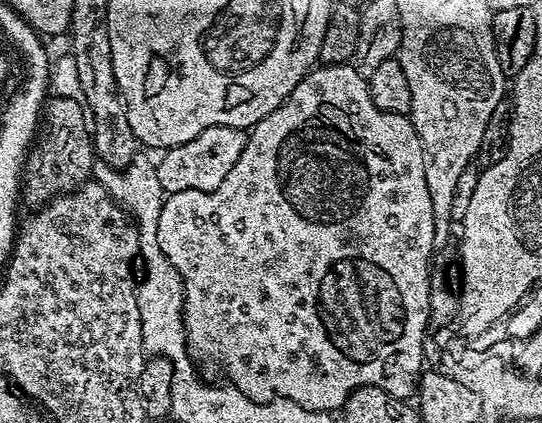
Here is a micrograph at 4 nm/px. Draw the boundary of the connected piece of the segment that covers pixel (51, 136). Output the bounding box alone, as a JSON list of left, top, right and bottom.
[23,94,95,209]

